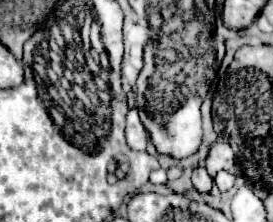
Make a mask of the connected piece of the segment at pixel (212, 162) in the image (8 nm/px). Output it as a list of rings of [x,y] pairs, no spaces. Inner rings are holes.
[[[221,138],[217,142],[213,142],[209,146],[209,154],[207,154],[207,160],[205,160],[205,168],[209,172],[209,176],[213,178],[219,170],[225,170],[229,166],[233,166],[235,162],[235,154],[231,150],[231,146],[227,144],[228,138]]]

